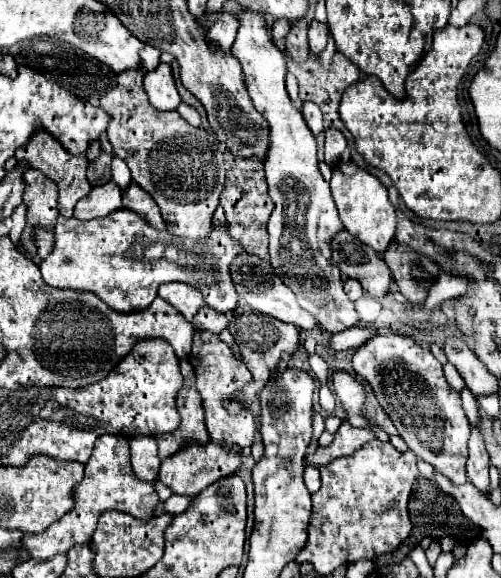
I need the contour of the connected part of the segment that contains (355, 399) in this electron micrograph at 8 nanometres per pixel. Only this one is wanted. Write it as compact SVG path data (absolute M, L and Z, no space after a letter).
M334 370L332 372L332 386L334 386L336 398L342 402L344 410L348 412L346 420L352 426L362 426L362 422L366 422L366 418L362 416L362 406L366 402L364 384L344 370Z

